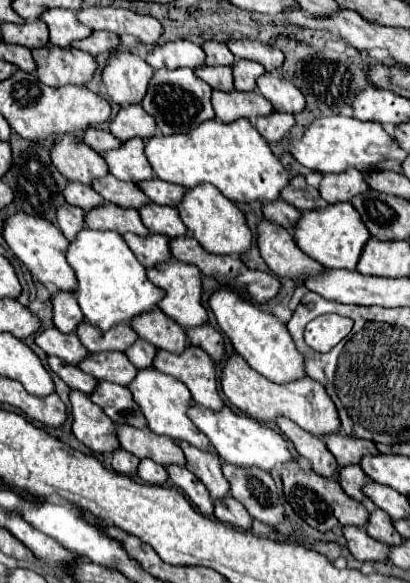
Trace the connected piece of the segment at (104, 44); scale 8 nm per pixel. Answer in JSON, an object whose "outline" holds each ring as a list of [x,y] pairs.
{"outline":[[[95,30],[95,32],[91,32],[91,36],[87,36],[83,40],[75,40],[71,46],[97,56],[97,54],[103,54],[103,52],[117,50],[119,36],[113,34],[113,32],[107,32],[107,30]]]}

